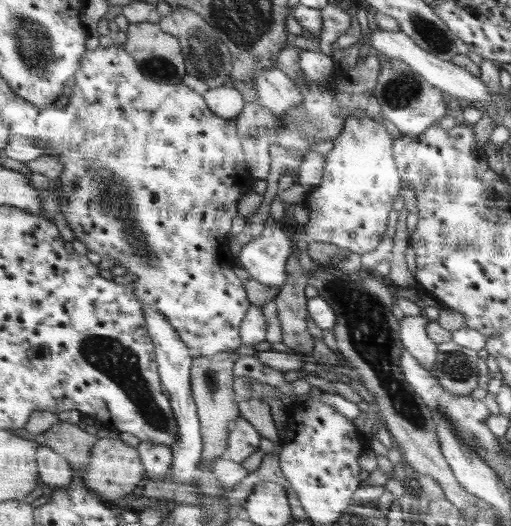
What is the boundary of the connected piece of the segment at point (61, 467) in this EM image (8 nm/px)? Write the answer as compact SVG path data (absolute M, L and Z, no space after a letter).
M44 443L38 452L38 465L44 484L53 492L64 492L66 486L74 481L75 467L69 459Z

